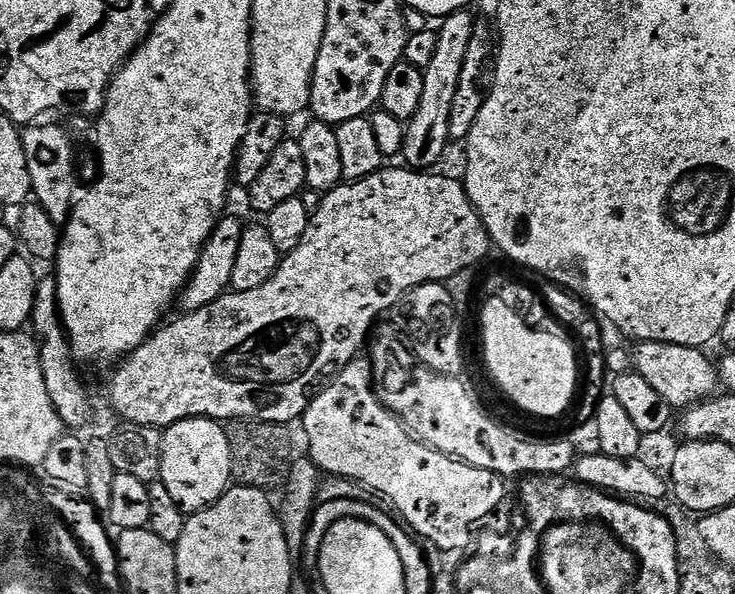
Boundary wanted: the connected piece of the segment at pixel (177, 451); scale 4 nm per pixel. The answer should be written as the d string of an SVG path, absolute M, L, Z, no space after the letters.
M193 418L171 424L169 428L163 429L163 434L162 470L159 480L166 486L166 490L170 490L174 502L178 502L178 506L185 514L200 512L211 504L215 504L233 483L230 442L224 433L224 424L214 420Z

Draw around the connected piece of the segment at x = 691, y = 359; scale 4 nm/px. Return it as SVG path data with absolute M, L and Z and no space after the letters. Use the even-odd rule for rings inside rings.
M641 340L632 348L632 367L646 383L653 388L673 410L691 408L700 401L709 399L718 388L718 368L704 357L704 348L678 346L670 342ZM716 388L716 389L715 389Z

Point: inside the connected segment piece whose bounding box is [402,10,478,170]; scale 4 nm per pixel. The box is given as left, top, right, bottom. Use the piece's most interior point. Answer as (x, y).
(425, 136)

